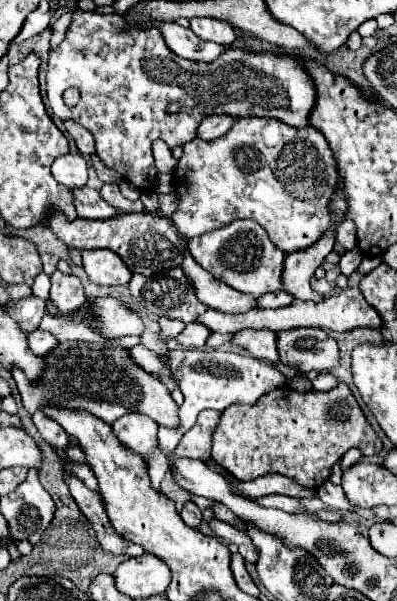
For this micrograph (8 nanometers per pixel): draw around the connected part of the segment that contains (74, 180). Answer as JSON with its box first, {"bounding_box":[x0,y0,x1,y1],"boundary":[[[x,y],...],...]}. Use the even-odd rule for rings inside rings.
{"bounding_box":[51,153,87,189],"boundary":[[[67,153],[57,157],[51,165],[51,173],[61,185],[69,189],[79,189],[87,185],[87,163],[81,155]]]}

